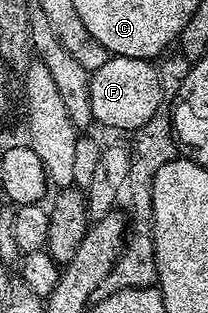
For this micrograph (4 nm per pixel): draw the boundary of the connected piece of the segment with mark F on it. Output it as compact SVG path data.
M122 55L110 57L98 71L90 74L89 92L94 120L98 124L101 122L105 127L114 127L117 131L128 133L134 133L151 120L163 102L158 68L148 59Z

